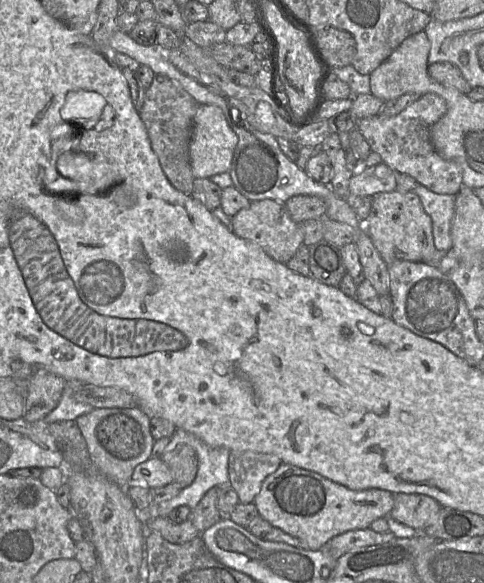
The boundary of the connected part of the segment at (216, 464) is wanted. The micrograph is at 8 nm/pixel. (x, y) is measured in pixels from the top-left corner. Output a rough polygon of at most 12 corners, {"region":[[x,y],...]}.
{"region":[[176,428],[171,445],[196,451],[194,481],[176,497],[153,506],[167,517],[193,509],[212,487],[229,486],[229,449],[211,447]]}

